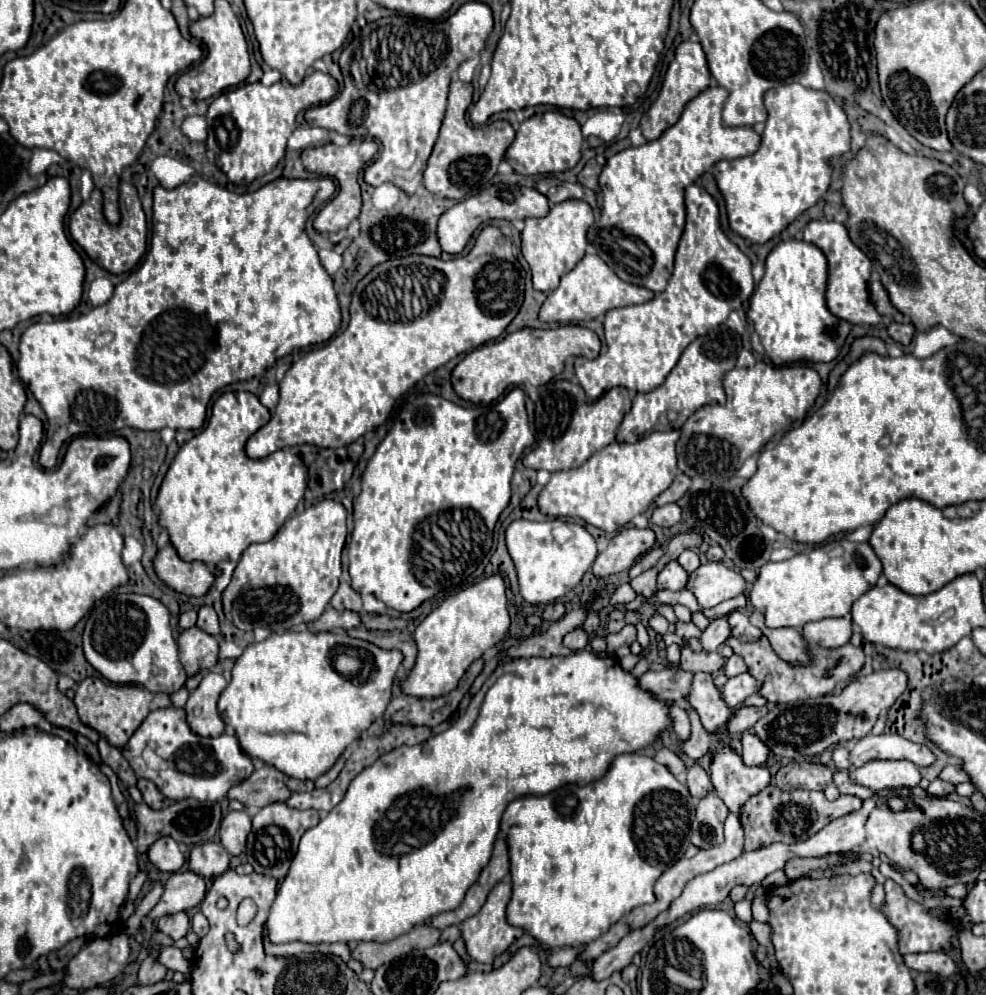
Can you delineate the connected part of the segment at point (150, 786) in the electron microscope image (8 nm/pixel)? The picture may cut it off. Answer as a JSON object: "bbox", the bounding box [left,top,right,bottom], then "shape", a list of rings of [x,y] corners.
{"bbox":[138,778,164,810],"shape":[[[142,778],[142,780],[138,780],[138,788],[140,788],[142,796],[144,796],[144,802],[146,802],[150,808],[160,810],[160,808],[164,806],[164,796],[160,794],[160,790],[156,788],[154,782]]]}

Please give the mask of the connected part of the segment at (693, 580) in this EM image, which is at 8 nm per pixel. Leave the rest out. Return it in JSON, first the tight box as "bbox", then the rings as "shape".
{"bbox":[688,562,746,608],"shape":[[[706,562],[690,574],[688,590],[698,598],[702,608],[712,608],[724,600],[744,594],[746,580],[740,572],[726,568],[722,562]]]}

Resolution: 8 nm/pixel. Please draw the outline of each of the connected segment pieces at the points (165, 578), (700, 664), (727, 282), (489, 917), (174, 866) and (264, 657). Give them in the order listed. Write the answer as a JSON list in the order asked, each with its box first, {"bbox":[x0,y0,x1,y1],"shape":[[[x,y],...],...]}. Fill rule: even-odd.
[{"bbox":[154,546,216,598],"shape":[[[166,546],[156,554],[154,568],[158,578],[172,590],[194,598],[208,594],[216,582],[216,576],[204,562],[184,562],[172,546]]]},{"bbox":[680,638,724,672],"shape":[[[682,638],[682,646],[680,646],[680,652],[682,652],[682,658],[680,658],[680,668],[682,670],[690,670],[690,672],[718,672],[722,666],[724,666],[724,658],[720,652],[708,652],[708,650],[700,650],[700,652],[694,652],[688,644],[688,638]]]},{"bbox":[574,184,754,402],"shape":[[[696,184],[688,186],[684,196],[686,196],[686,212],[688,212],[686,228],[678,244],[676,266],[668,280],[668,288],[660,292],[656,298],[652,298],[650,302],[610,310],[604,318],[606,352],[594,360],[579,357],[574,362],[574,372],[580,380],[580,386],[586,390],[586,396],[590,402],[598,400],[604,392],[608,392],[614,386],[626,386],[632,394],[650,392],[658,388],[666,380],[670,370],[676,366],[682,350],[698,336],[704,336],[708,330],[726,322],[728,314],[732,310],[742,308],[742,302],[746,302],[754,292],[754,278],[750,272],[752,264],[748,256],[736,244],[732,244],[728,236],[722,232],[718,222],[720,210],[716,200],[702,186],[696,186]]]},{"bbox":[462,880,524,964],"shape":[[[502,880],[498,882],[492,892],[488,894],[488,900],[486,904],[480,908],[480,912],[468,920],[462,922],[462,938],[466,942],[466,950],[468,954],[472,956],[472,960],[476,962],[486,962],[490,964],[496,956],[500,956],[502,952],[508,950],[508,946],[520,938],[524,934],[522,928],[516,928],[512,924],[508,924],[506,920],[506,906],[510,902],[510,896],[512,896],[512,884],[508,880]]]},{"bbox":[148,836,186,872],"shape":[[[168,836],[156,840],[156,842],[150,846],[148,858],[150,858],[162,872],[178,872],[178,870],[184,866],[184,862],[186,862],[186,858],[184,858],[184,854],[180,852],[176,840],[174,840],[174,838],[168,838]]]},{"bbox":[220,632,404,780],"shape":[[[284,632],[250,644],[232,668],[232,680],[220,694],[222,720],[234,728],[242,750],[298,780],[316,780],[328,772],[344,750],[380,720],[392,700],[396,670],[404,656],[400,650],[382,650],[366,640],[340,632]]]}]

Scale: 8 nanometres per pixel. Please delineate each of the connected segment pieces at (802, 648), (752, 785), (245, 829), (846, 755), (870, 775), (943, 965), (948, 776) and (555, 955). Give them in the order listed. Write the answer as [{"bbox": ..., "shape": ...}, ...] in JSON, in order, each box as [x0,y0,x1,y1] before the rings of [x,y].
[{"bbox":[750,610,812,666],"shape":[[[758,610],[752,612],[750,622],[762,630],[762,634],[770,640],[774,652],[786,660],[792,666],[808,666],[812,662],[812,650],[806,638],[802,636],[802,630],[798,628],[766,628],[764,624],[764,614]]]},{"bbox":[710,738,770,814],"shape":[[[726,738],[710,752],[710,756],[710,778],[716,794],[734,814],[740,814],[744,802],[752,794],[764,790],[770,782],[768,770],[764,766],[746,766]]]},{"bbox":[220,810,250,854],"shape":[[[230,810],[220,826],[220,840],[222,846],[230,854],[242,854],[246,846],[246,836],[250,834],[250,816],[244,810]]]},{"bbox":[832,746,852,770],"shape":[[[840,746],[840,748],[834,750],[832,760],[836,762],[836,766],[838,766],[840,770],[848,770],[848,768],[852,766],[852,764],[850,764],[850,750],[844,748],[844,746]]]},{"bbox":[850,760,920,792],"shape":[[[872,760],[854,772],[850,778],[874,792],[886,788],[912,788],[920,782],[920,768],[908,760]]]},{"bbox":[906,952,956,976],"shape":[[[918,952],[906,954],[906,964],[916,972],[934,972],[938,976],[952,976],[956,972],[954,960],[944,952]]]},{"bbox":[940,764,968,784],"shape":[[[950,764],[950,766],[946,766],[942,770],[940,778],[946,780],[946,782],[952,782],[952,784],[960,784],[960,782],[966,782],[968,780],[968,774],[964,772],[964,768],[960,764]]]},{"bbox":[548,948,578,968],"shape":[[[562,948],[562,950],[556,950],[548,956],[548,966],[552,968],[558,968],[558,966],[570,966],[574,960],[576,960],[578,952],[574,948]]]}]

